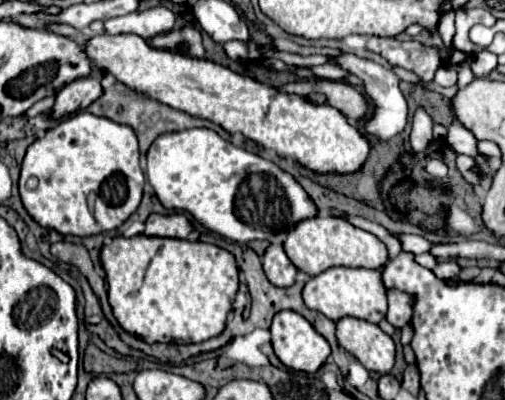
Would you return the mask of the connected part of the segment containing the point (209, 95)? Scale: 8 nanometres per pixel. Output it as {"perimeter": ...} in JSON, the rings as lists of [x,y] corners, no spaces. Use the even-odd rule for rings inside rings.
{"perimeter":[[[133,33],[95,35],[85,43],[83,51],[97,69],[111,73],[129,89],[173,109],[209,119],[229,133],[243,133],[265,149],[275,149],[281,157],[293,157],[311,171],[353,173],[369,155],[367,137],[349,125],[337,109],[325,103],[315,105],[299,95],[281,93],[271,85],[233,73],[213,61],[197,59],[181,51],[155,49]]]}

